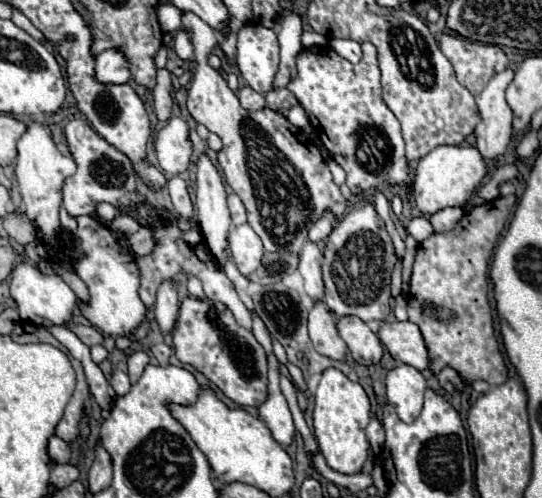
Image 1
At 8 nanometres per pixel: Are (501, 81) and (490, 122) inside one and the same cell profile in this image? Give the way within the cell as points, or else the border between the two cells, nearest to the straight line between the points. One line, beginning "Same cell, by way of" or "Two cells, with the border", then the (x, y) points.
Same cell, by way of (498, 101)

